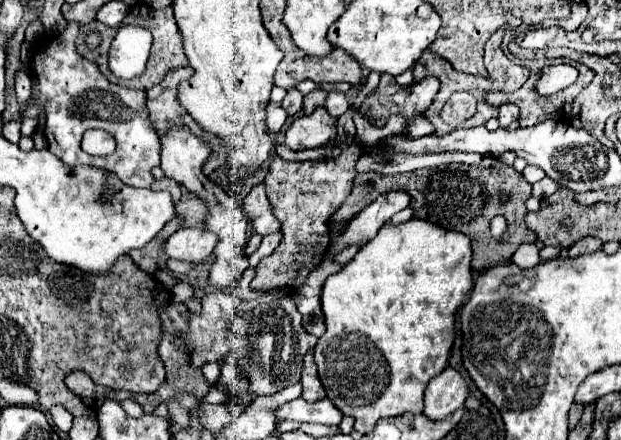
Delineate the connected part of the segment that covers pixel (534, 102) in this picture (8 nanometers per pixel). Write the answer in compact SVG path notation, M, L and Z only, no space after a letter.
M534 63L532 69L532 81L526 81L518 91L514 93L504 93L498 97L500 103L490 103L490 105L502 105L502 103L516 103L520 107L520 127L534 127L546 119L559 121L571 116L572 103L578 91L582 91L592 79L594 71L586 65L578 63L578 81L574 85L554 93L549 97L542 97L536 91L536 81L540 79L542 63Z

